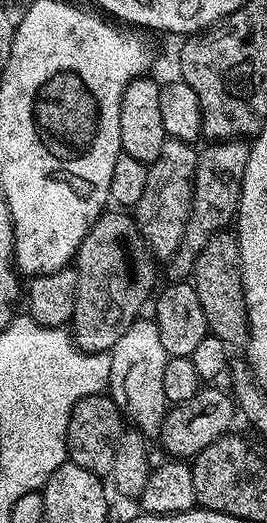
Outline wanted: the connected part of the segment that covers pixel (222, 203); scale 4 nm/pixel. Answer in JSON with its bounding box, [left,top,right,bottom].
[163,139,250,282]

